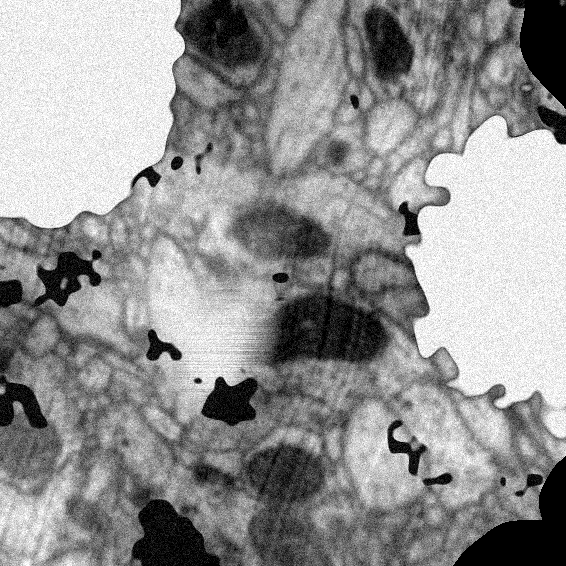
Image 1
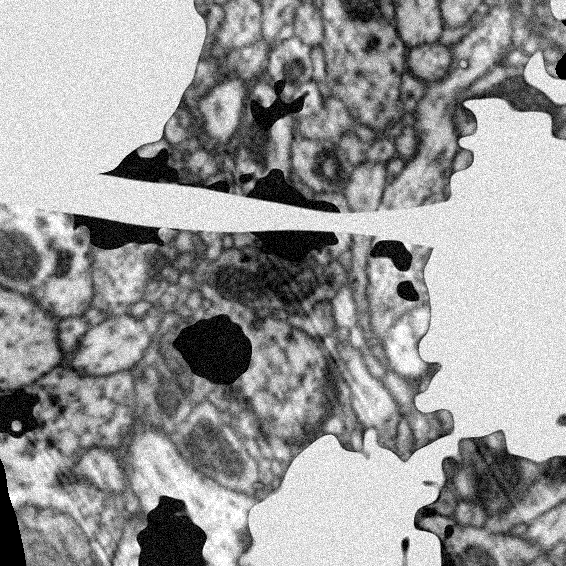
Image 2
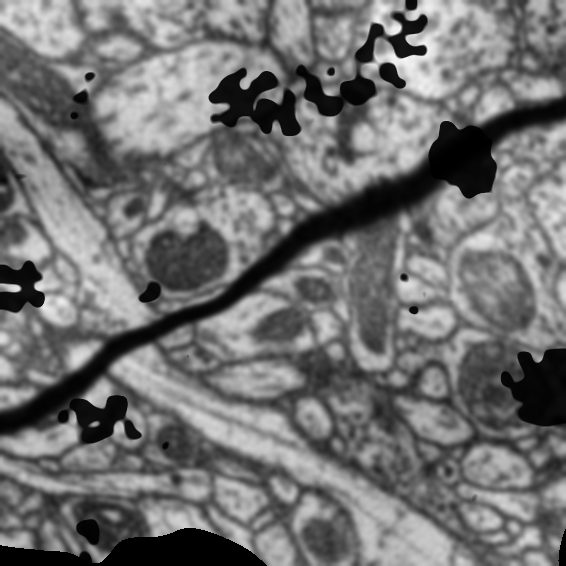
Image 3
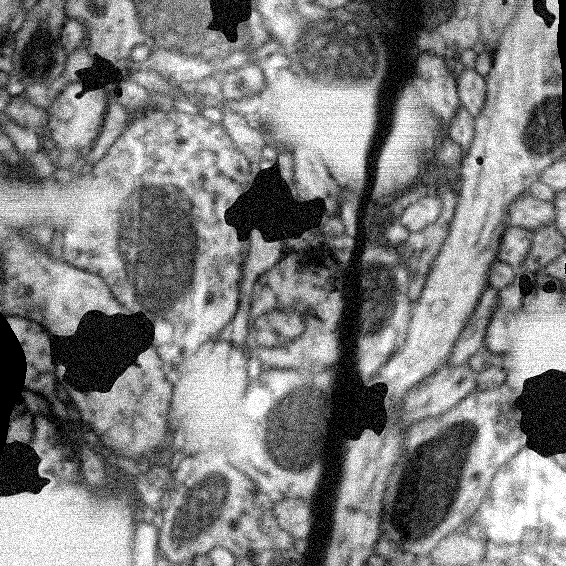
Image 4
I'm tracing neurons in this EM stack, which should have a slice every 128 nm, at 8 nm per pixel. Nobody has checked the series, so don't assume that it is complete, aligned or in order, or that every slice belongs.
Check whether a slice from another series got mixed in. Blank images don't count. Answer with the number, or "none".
1

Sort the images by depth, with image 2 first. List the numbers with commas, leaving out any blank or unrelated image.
2, 3, 4

